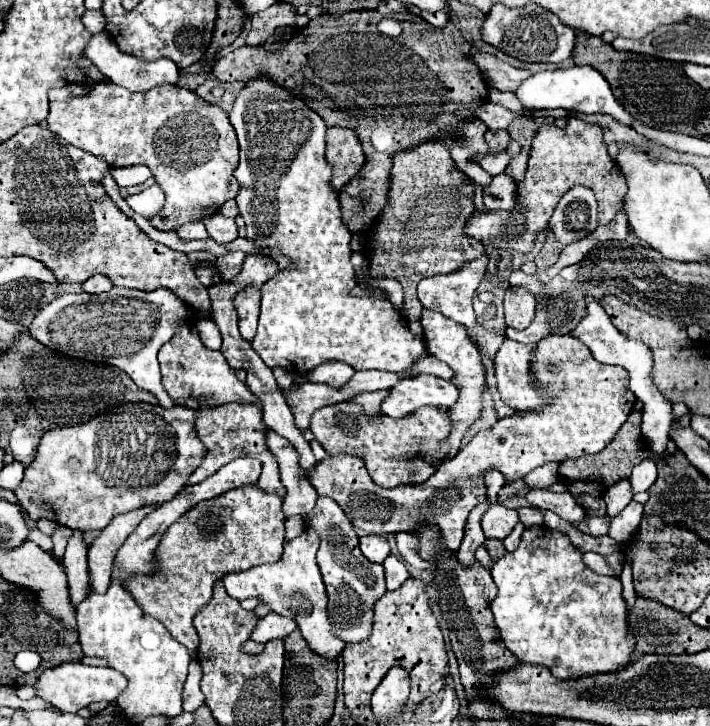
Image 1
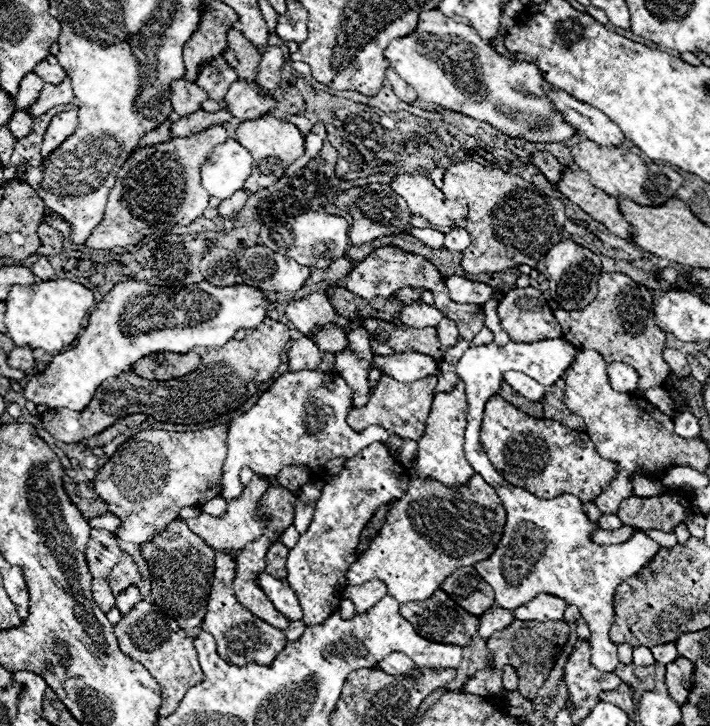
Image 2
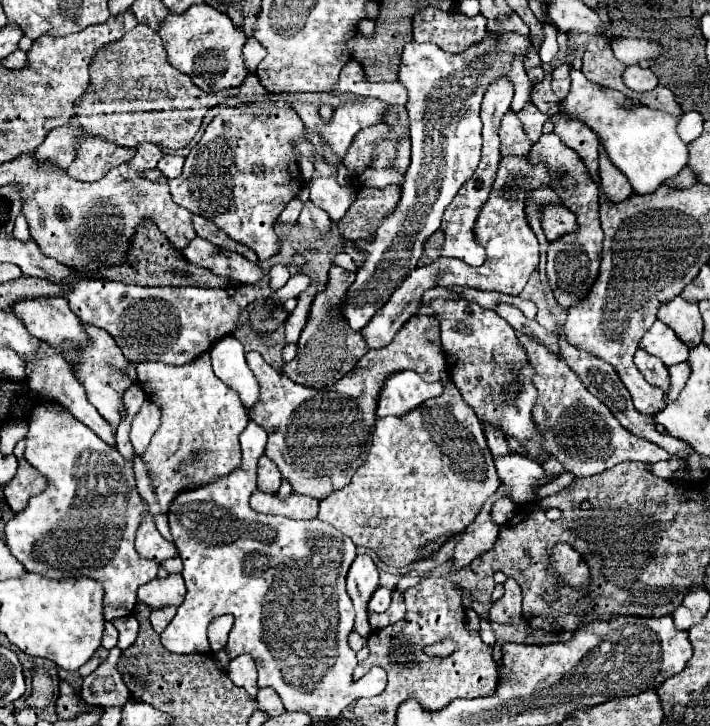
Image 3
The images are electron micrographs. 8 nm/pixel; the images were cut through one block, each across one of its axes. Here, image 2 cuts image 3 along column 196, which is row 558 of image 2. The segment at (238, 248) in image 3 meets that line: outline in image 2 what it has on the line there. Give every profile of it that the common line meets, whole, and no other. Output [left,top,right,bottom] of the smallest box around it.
[202,550,288,666]

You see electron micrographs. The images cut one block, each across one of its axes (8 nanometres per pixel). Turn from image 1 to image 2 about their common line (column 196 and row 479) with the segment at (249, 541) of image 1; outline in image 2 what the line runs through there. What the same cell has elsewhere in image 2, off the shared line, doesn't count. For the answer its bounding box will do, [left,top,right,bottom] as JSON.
[480,394,664,502]

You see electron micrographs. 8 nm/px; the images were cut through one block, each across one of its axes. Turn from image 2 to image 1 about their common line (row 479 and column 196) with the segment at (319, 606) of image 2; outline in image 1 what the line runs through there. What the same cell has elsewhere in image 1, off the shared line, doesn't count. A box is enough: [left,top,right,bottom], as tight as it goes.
[158,326,258,410]

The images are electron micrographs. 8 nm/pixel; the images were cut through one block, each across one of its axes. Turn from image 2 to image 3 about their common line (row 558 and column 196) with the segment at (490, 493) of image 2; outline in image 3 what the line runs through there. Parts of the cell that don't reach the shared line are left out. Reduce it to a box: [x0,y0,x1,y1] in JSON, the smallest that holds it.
[136,352,248,510]

